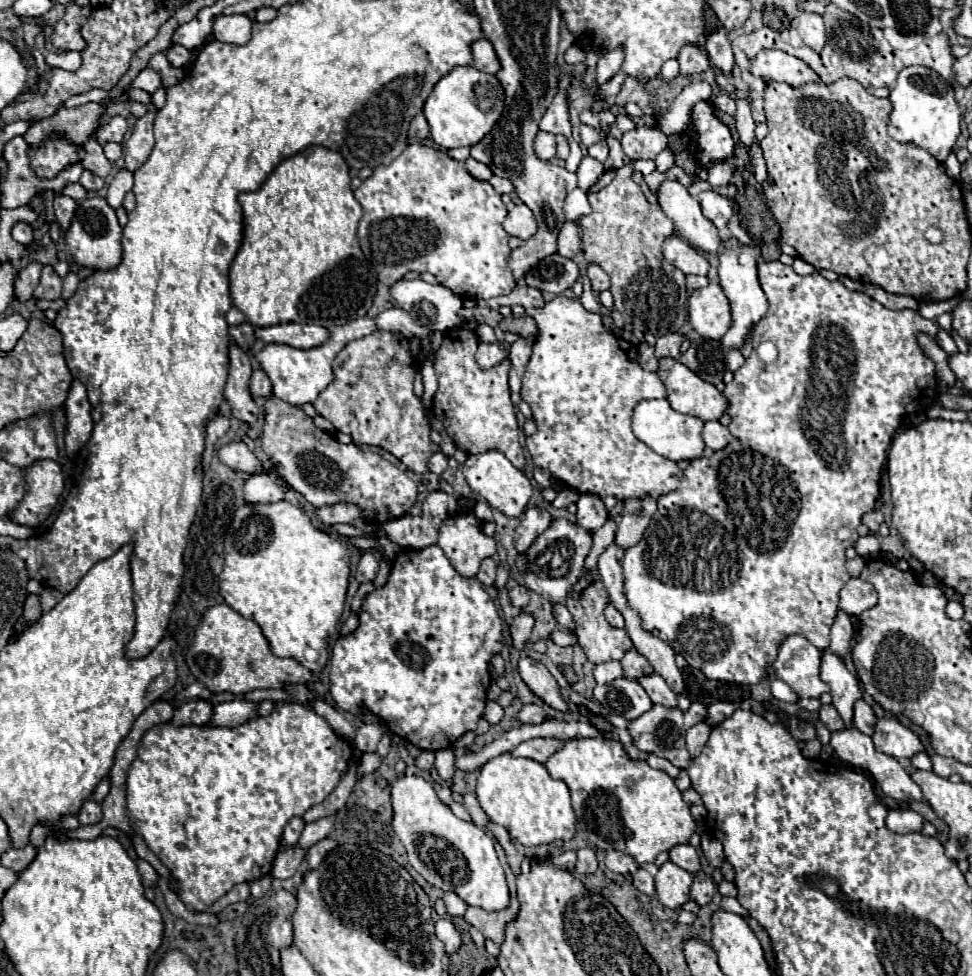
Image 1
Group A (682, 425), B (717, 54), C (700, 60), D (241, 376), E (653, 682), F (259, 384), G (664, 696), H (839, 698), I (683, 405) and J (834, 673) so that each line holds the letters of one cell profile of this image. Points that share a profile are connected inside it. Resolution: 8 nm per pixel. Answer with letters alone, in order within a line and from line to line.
A
B
C
D
E G
F
H J
I

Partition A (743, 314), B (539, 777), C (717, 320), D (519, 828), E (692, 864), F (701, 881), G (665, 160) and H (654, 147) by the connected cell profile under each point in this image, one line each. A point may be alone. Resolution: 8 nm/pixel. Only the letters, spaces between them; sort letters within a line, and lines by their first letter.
A
B D
C
E
F
G
H

